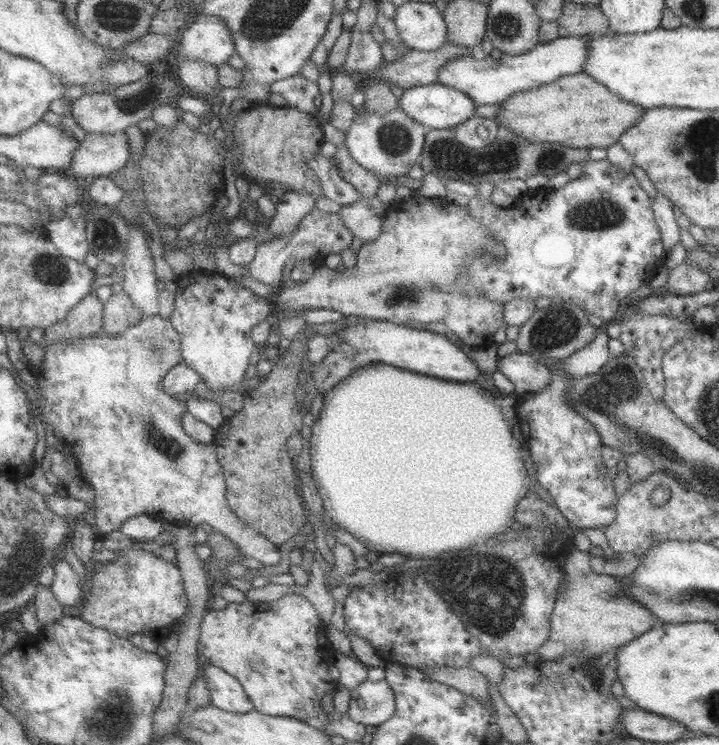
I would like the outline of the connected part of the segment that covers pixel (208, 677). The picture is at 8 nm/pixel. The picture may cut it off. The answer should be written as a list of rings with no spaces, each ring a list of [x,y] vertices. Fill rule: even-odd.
[[[207,663],[202,674],[210,688],[213,705],[234,713],[248,713],[256,708],[242,682],[228,671]]]

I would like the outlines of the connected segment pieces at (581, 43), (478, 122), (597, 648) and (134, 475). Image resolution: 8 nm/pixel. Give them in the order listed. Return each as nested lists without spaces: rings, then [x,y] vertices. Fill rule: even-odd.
[[[587,35],[579,38],[558,36],[549,42],[537,42],[531,50],[525,51],[525,54],[502,54],[499,60],[483,55],[475,58],[457,58],[453,62],[448,62],[445,68],[439,69],[438,83],[469,95],[473,102],[476,102],[476,106],[497,105],[511,94],[551,84],[557,78],[582,72],[583,64],[587,62],[587,39]]]
[[[473,117],[456,128],[459,141],[472,149],[487,148],[500,133],[493,119]]]
[[[573,550],[564,564],[566,587],[559,591],[550,617],[550,637],[535,652],[543,661],[564,656],[568,650],[578,650],[584,656],[599,657],[643,634],[658,618],[639,602],[629,598],[627,580],[608,574],[596,574],[589,569],[592,552]]]
[[[158,314],[157,316],[150,316],[144,318],[139,324],[120,332],[119,334],[108,334],[106,331],[97,334],[93,338],[75,339],[71,342],[61,342],[55,345],[43,345],[47,351],[45,362],[42,366],[28,366],[29,370],[39,380],[41,387],[41,393],[43,397],[39,400],[41,408],[43,410],[43,417],[45,422],[49,424],[49,428],[58,431],[63,439],[71,446],[72,454],[79,459],[80,469],[82,470],[81,476],[91,484],[92,489],[95,491],[96,497],[94,500],[95,511],[94,518],[95,522],[93,527],[100,533],[100,536],[105,536],[114,531],[120,530],[124,525],[124,522],[128,518],[136,517],[137,515],[151,515],[152,517],[157,516],[162,520],[189,520],[191,523],[199,526],[201,522],[209,524],[214,531],[225,534],[229,540],[237,543],[237,546],[241,548],[241,551],[247,558],[256,559],[261,562],[265,567],[273,567],[279,564],[281,560],[281,552],[277,544],[273,544],[271,540],[253,530],[252,527],[247,526],[246,522],[239,520],[235,516],[235,512],[227,506],[227,481],[225,478],[224,468],[221,464],[218,455],[218,446],[216,443],[210,445],[205,443],[197,442],[192,436],[186,433],[184,429],[184,422],[182,418],[185,412],[187,412],[187,403],[185,401],[179,401],[173,397],[173,394],[167,394],[164,391],[163,380],[169,371],[175,366],[183,363],[184,354],[182,351],[182,342],[180,331],[176,329],[170,318],[165,318]]]

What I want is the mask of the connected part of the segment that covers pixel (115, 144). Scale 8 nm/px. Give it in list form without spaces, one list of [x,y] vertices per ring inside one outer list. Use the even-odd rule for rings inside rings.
[[[123,133],[115,135],[87,134],[73,157],[70,173],[103,177],[121,170],[130,159],[131,145]]]

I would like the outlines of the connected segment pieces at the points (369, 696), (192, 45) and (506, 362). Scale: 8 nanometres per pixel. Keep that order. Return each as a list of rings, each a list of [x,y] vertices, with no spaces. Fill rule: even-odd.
[[[367,679],[361,686],[350,691],[347,713],[355,722],[378,727],[397,712],[396,706],[395,690],[386,679]]]
[[[200,13],[197,20],[182,31],[181,45],[177,49],[180,64],[191,59],[221,67],[228,64],[233,54],[238,54],[227,22],[218,16]]]
[[[515,352],[498,357],[496,370],[513,383],[512,393],[516,396],[543,389],[551,378],[547,365],[540,364],[538,358],[529,353]]]

